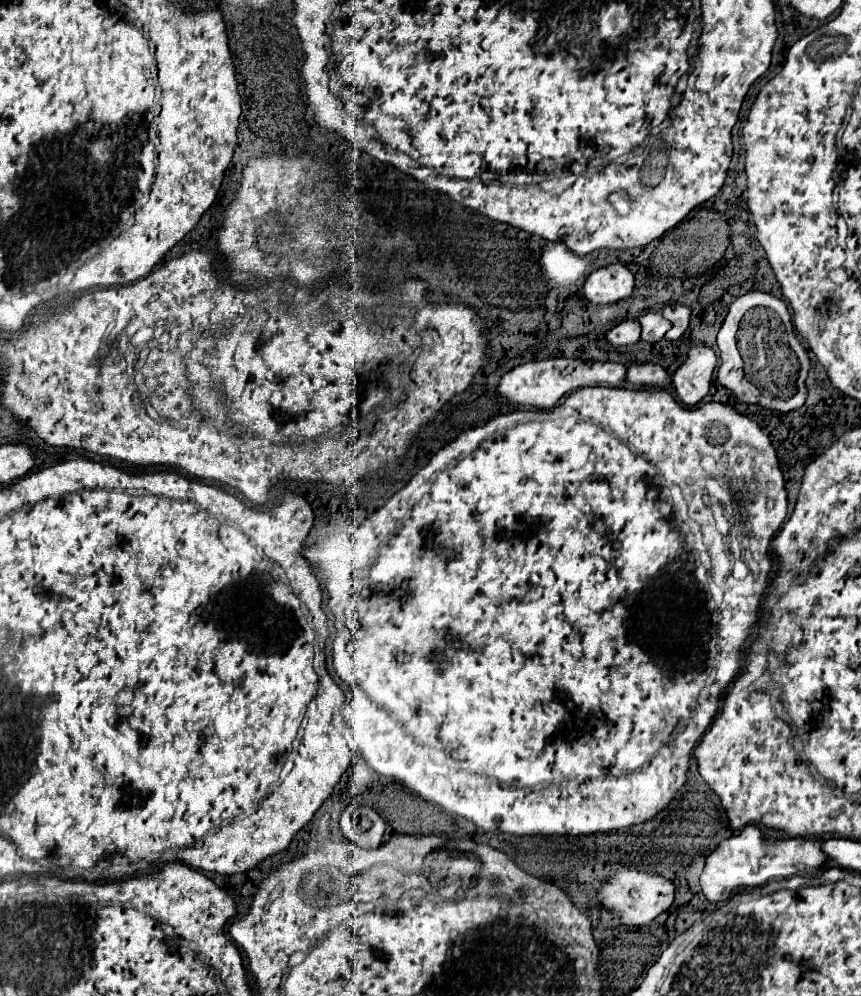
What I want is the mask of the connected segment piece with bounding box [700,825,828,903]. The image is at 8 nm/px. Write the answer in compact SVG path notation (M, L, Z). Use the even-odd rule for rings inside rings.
M744 827L738 835L720 843L720 847L708 855L704 873L700 877L702 893L710 903L728 901L736 889L754 889L762 887L776 879L788 879L796 873L816 875L828 863L828 855L824 855L822 847L814 839L786 839L772 841L758 827Z

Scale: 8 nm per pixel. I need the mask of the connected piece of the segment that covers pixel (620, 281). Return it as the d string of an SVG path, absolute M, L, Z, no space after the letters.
M620 263L596 269L584 283L582 291L590 303L608 305L628 299L634 289L634 275Z

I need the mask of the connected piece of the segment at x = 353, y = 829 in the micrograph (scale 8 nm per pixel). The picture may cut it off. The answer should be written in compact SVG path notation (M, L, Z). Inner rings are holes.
M348 805L344 809L340 827L350 843L356 843L356 847L364 849L380 847L386 831L386 823L374 809L356 807L356 805Z

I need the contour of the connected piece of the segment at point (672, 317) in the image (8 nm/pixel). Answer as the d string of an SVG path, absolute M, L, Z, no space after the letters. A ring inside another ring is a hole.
M666 305L662 315L672 323L672 329L666 333L668 341L678 341L684 331L688 329L688 319L690 319L690 309L686 305Z

